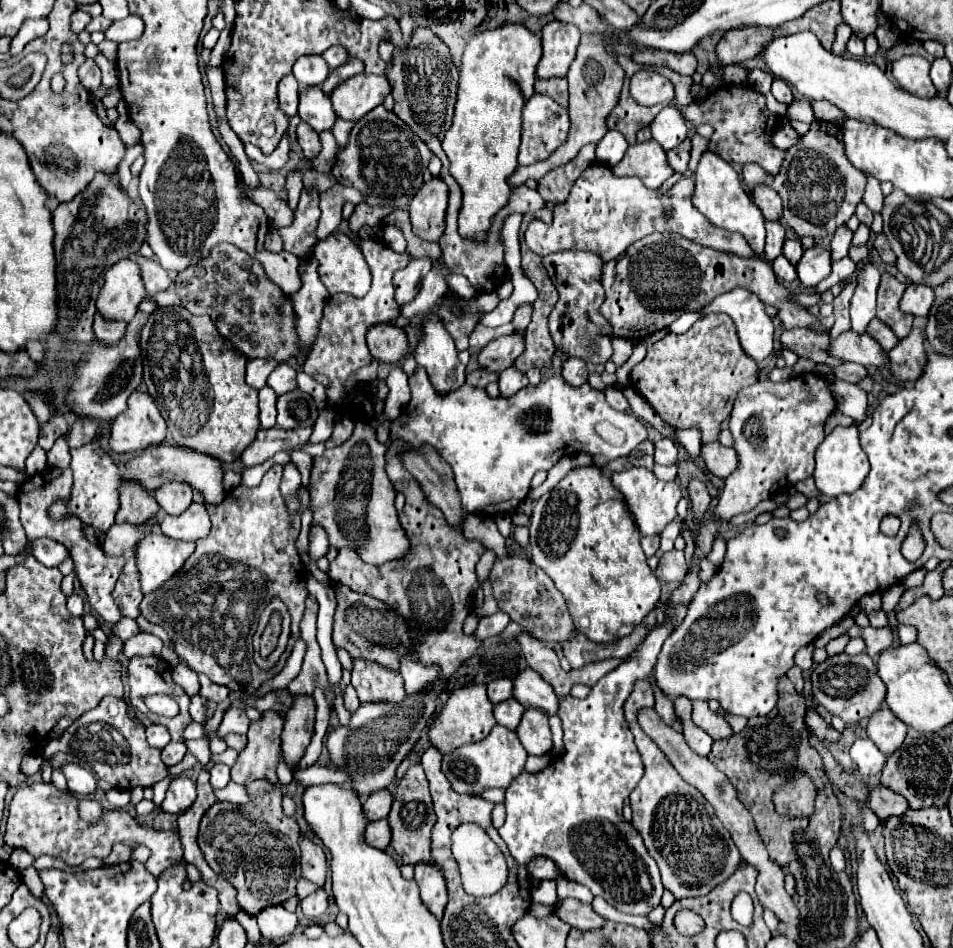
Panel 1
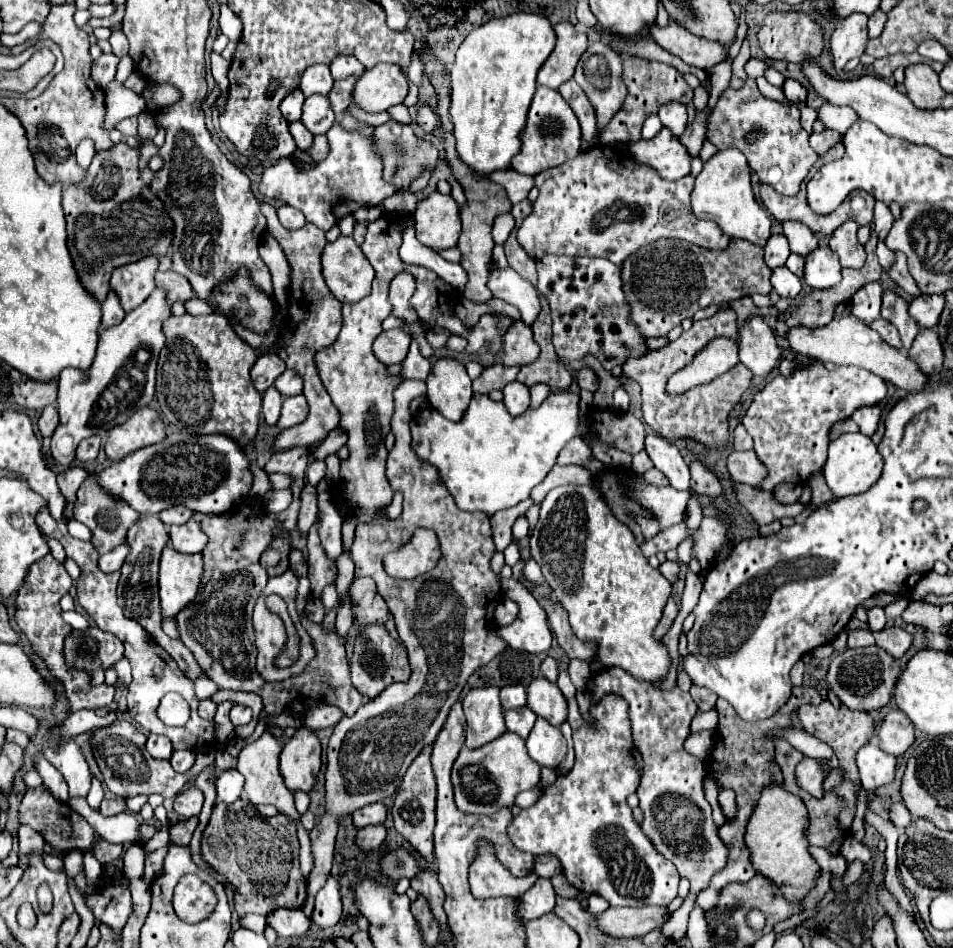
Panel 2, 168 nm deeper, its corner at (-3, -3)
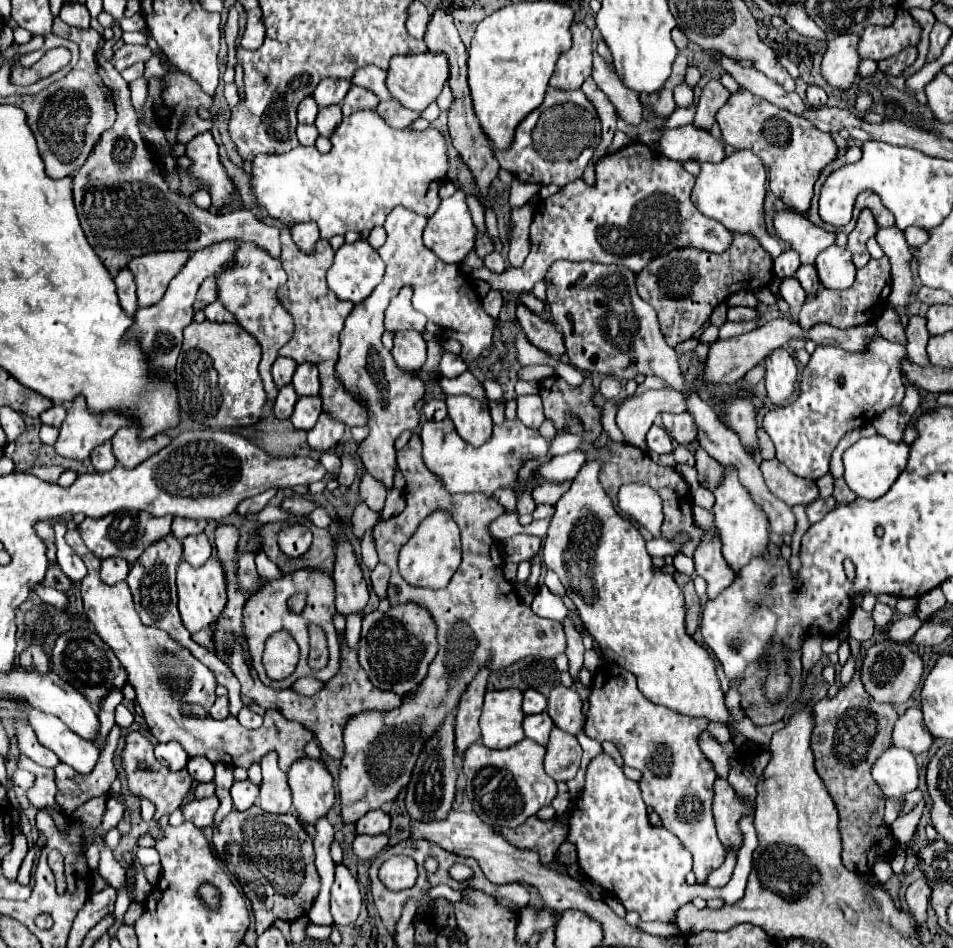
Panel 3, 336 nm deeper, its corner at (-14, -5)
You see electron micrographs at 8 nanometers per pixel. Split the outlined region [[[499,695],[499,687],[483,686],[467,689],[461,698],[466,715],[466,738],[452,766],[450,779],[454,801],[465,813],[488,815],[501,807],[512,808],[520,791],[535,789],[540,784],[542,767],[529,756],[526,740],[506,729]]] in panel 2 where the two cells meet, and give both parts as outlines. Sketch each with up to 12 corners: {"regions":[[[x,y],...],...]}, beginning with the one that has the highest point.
{"regions":[[[495,686],[463,693],[465,747],[508,731]],[[509,730],[464,746],[450,774],[460,811],[512,808],[540,784],[526,740]]]}

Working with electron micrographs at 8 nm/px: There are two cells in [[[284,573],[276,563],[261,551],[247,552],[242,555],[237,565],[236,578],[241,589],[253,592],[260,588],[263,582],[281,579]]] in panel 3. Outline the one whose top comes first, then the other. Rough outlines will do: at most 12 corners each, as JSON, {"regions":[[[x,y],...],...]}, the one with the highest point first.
{"regions":[[[260,549],[255,553],[258,574],[265,582],[281,579],[284,573]],[[255,553],[241,556],[236,578],[241,589],[253,592],[264,581]]]}

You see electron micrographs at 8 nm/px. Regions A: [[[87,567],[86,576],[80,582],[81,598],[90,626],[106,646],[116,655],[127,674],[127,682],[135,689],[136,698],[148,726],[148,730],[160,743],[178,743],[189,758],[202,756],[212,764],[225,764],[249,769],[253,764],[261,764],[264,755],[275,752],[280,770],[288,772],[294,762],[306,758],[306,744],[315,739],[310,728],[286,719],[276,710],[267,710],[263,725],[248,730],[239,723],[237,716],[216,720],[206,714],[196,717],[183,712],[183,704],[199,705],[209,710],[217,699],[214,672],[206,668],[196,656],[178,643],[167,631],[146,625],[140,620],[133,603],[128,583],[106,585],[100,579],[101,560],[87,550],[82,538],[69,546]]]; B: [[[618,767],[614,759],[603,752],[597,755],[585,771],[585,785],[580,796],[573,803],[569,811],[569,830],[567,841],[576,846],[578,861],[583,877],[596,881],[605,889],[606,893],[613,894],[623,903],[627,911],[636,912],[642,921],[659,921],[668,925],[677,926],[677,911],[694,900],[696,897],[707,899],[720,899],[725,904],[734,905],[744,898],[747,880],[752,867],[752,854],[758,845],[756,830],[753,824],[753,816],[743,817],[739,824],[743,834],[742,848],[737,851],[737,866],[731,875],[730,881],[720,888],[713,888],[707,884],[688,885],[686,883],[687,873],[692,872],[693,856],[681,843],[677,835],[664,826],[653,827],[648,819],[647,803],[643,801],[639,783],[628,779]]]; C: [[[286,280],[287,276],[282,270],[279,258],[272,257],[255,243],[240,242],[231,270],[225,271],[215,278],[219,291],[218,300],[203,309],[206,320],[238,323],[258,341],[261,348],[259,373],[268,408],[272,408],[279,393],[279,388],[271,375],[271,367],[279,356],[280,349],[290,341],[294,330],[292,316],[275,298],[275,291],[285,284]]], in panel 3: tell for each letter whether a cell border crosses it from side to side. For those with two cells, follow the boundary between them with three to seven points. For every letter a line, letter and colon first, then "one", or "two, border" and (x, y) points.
A: one
B: one
C: two, border (218, 300), (233, 315), (237, 322)

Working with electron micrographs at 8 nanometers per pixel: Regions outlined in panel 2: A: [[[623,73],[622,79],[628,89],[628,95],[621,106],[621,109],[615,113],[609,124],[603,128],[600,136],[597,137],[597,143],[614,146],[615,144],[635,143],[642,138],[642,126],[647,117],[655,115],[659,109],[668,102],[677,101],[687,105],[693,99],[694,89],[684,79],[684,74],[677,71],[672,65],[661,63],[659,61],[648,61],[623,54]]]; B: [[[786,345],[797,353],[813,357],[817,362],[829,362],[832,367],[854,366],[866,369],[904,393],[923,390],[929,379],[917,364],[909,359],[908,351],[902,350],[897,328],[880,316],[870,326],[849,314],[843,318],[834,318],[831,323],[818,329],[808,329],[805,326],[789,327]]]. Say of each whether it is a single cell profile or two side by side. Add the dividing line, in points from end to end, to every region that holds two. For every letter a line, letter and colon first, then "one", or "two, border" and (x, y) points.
A: one
B: two, border (870, 325), (887, 343), (901, 350)

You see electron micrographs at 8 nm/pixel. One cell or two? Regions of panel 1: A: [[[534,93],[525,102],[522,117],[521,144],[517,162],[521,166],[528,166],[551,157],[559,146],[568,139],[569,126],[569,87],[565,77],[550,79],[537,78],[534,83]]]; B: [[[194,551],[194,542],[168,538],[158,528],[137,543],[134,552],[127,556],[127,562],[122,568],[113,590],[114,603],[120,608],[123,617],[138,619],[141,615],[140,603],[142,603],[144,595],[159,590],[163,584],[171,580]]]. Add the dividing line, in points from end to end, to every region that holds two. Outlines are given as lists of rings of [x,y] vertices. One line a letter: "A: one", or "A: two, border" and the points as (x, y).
A: two, border (535, 91), (545, 93), (567, 109)
B: two, border (133, 553), (136, 569), (139, 572), (141, 591), (144, 594)

